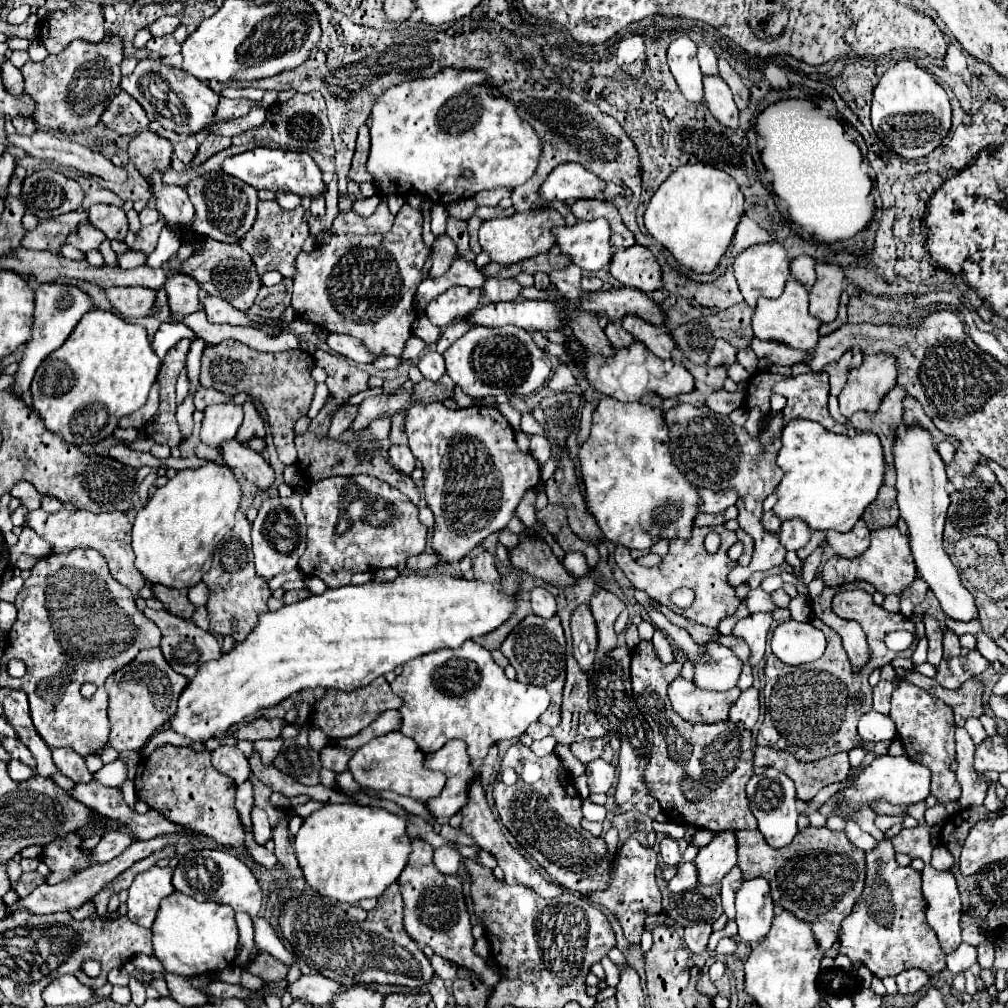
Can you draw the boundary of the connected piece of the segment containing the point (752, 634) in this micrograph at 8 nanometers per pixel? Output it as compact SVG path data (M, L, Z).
M752 613L746 619L740 619L734 627L734 635L746 639L750 647L750 661L748 665L756 667L760 659L764 657L766 647L766 635L772 627L772 615L770 613Z

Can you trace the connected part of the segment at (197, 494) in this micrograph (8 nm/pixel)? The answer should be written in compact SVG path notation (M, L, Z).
M208 463L200 469L178 471L164 487L158 487L144 509L136 513L132 525L132 549L136 553L136 569L150 585L164 585L170 589L188 589L202 581L202 567L212 557L216 545L234 527L234 513L242 501L242 487L228 467Z

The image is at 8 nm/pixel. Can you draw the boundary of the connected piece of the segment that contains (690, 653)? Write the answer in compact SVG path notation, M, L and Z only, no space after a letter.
M636 591L634 597L636 597L638 603L646 609L652 625L656 625L656 627L678 647L678 651L684 655L686 661L692 661L692 663L694 663L694 677L692 677L692 681L694 681L694 685L696 685L698 689L704 689L704 691L728 691L728 689L736 687L736 681L738 681L738 677L740 677L740 671L742 671L742 665L744 665L744 663L734 655L732 649L728 649L728 647L724 647L724 645L720 645L720 643L698 645L696 641L692 641L692 637L688 635L688 631L684 631L684 629L680 629L680 627L674 627L674 625L662 615L660 603L656 603L652 597L648 597L648 593Z

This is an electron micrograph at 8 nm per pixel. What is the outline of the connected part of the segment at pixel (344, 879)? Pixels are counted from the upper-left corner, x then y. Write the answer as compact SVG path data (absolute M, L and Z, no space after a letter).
M324 805L304 819L300 831L296 833L296 857L304 871L306 883L322 897L358 905L364 897L380 897L402 873L410 855L410 837L406 835L406 823L402 817L388 813L380 807L370 805Z

